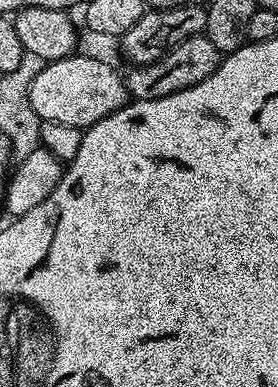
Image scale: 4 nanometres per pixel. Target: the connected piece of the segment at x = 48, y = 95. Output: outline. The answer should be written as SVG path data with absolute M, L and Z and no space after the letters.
M75 53L67 59L45 64L30 86L32 109L43 123L59 123L85 129L116 113L128 102L125 78L110 63Z

